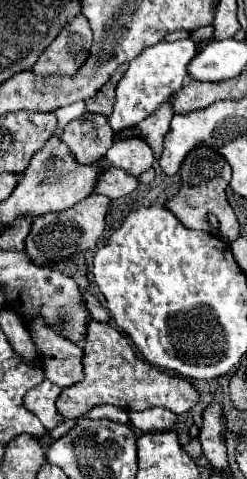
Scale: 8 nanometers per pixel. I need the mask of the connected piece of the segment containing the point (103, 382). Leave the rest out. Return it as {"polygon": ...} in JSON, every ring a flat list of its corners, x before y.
{"polygon":[[94,319,88,323,82,367,84,367,84,381,76,383,74,387,62,389,56,401,58,415,64,419,78,419,84,413,88,413,92,407,104,405,104,403,118,407,118,401,124,401,124,411,166,407,176,415,182,415,196,405,196,403,184,403,184,401,126,401,132,397,198,397,198,391,194,389,190,381,178,375,168,375,152,367,144,359,140,359,130,347,128,339,120,331,116,331,110,323,100,323]]}

